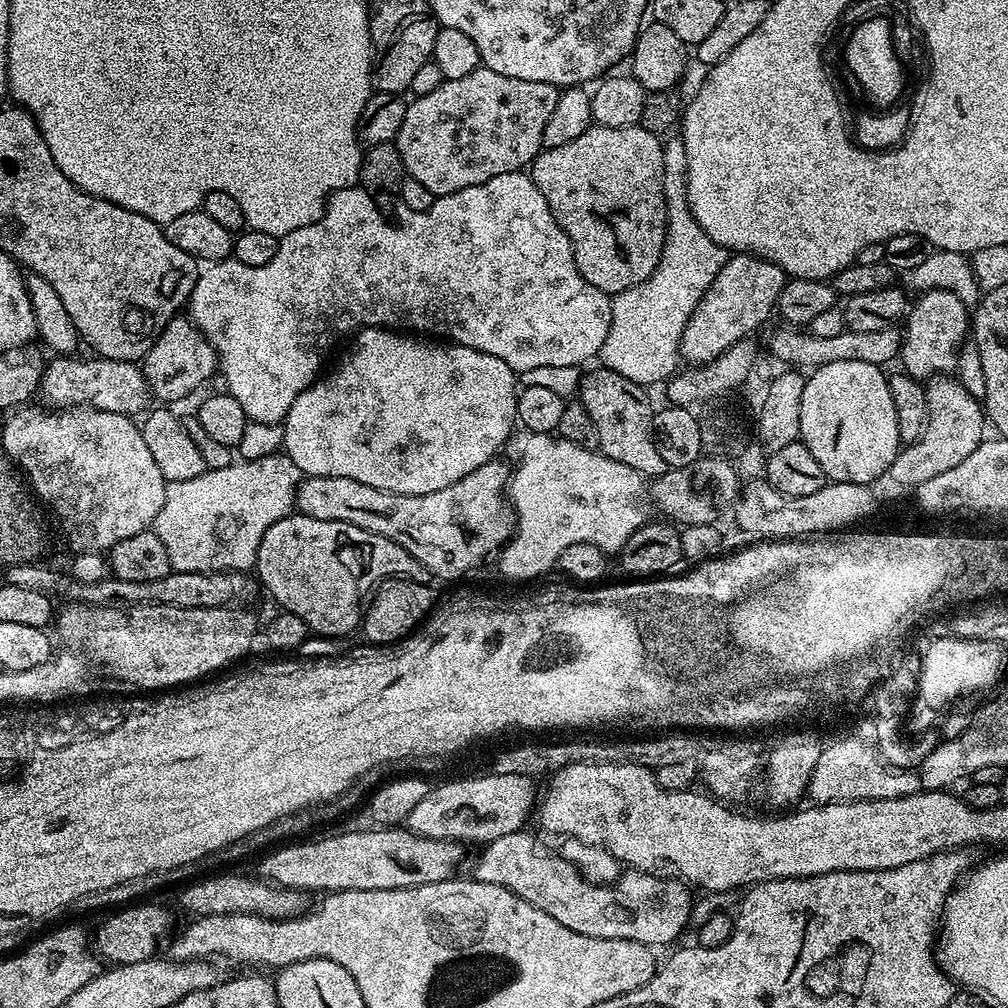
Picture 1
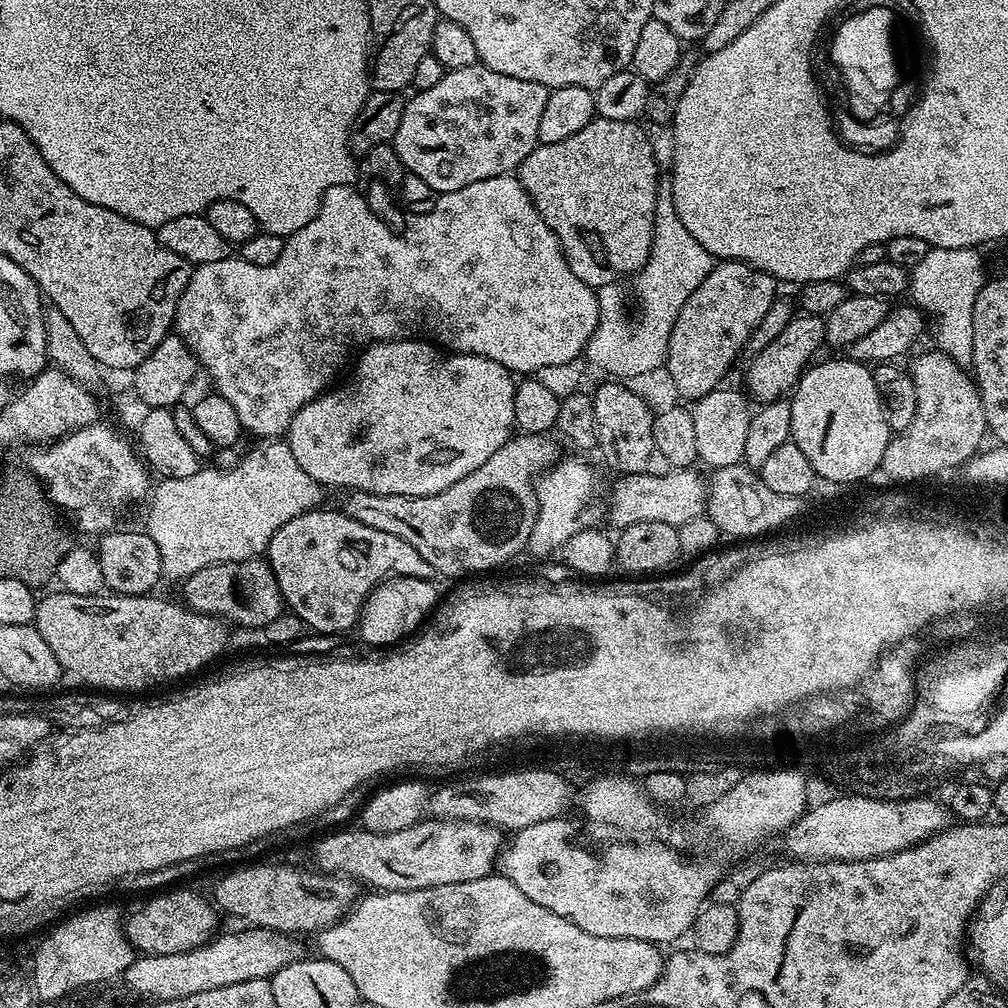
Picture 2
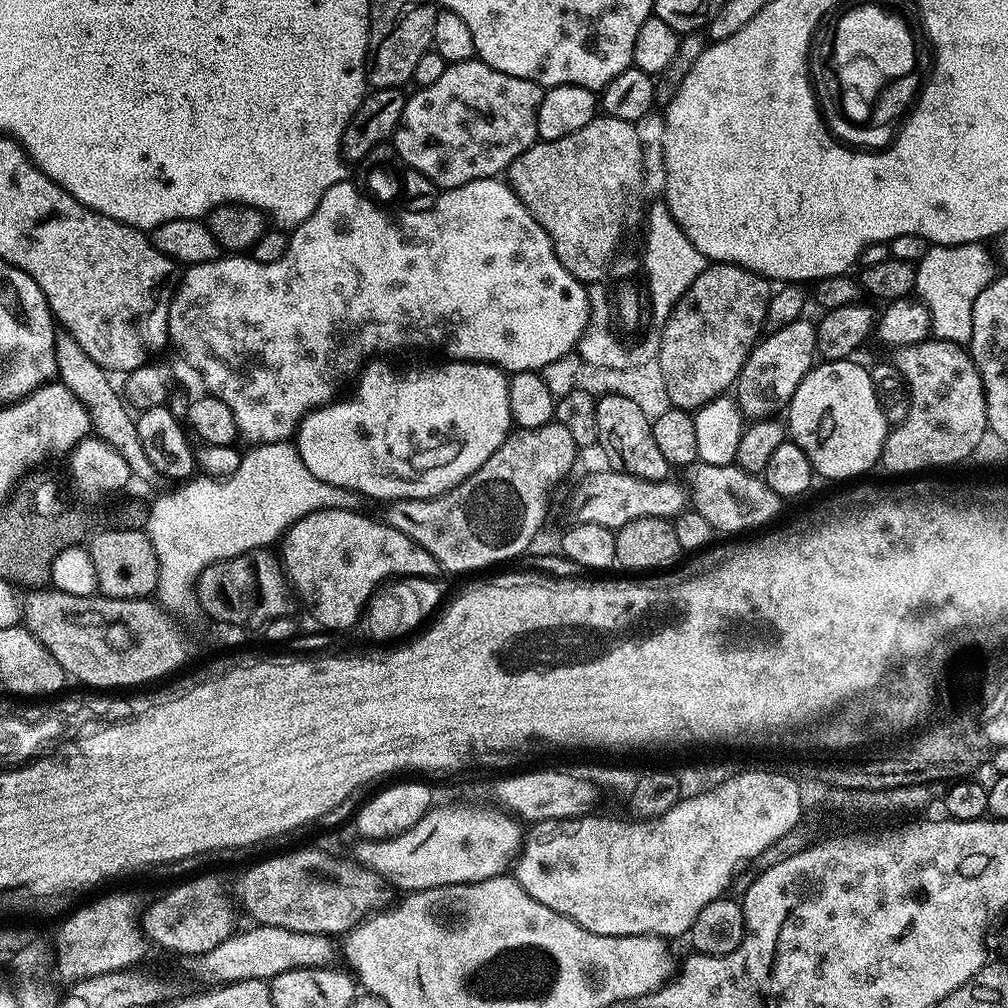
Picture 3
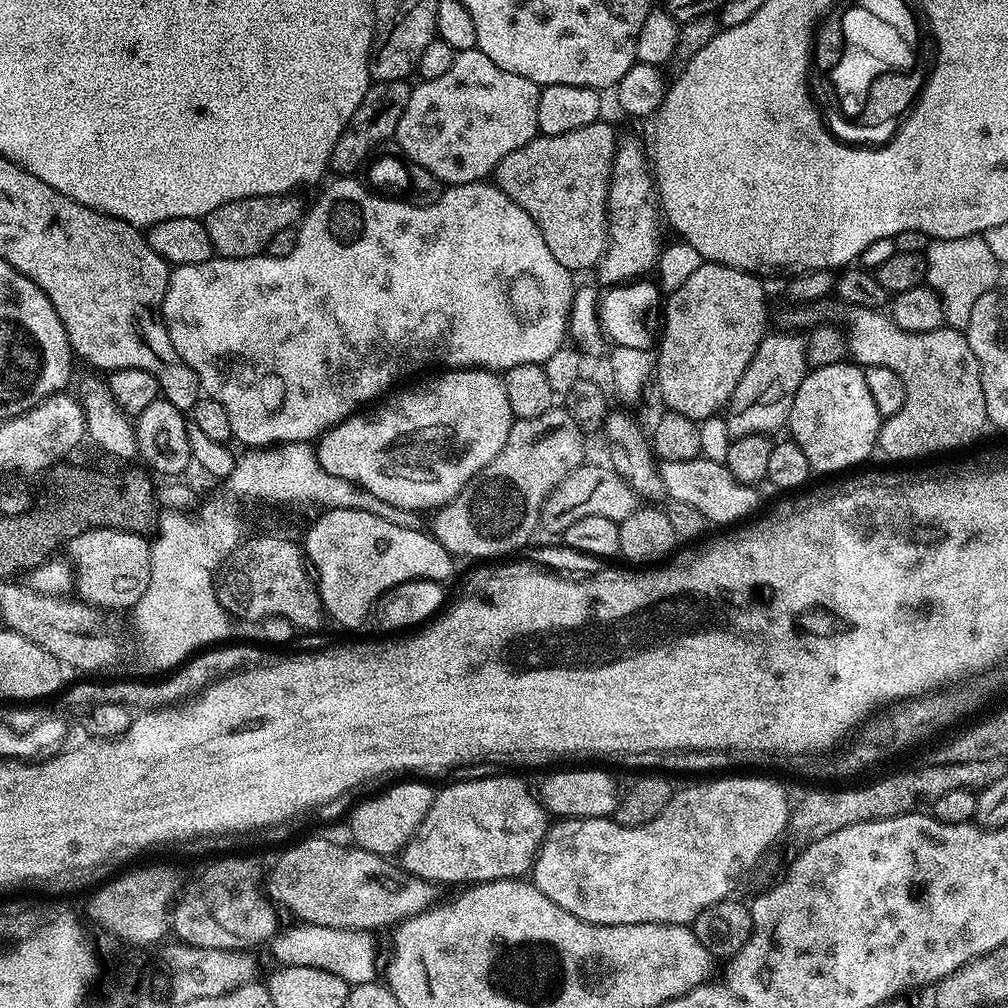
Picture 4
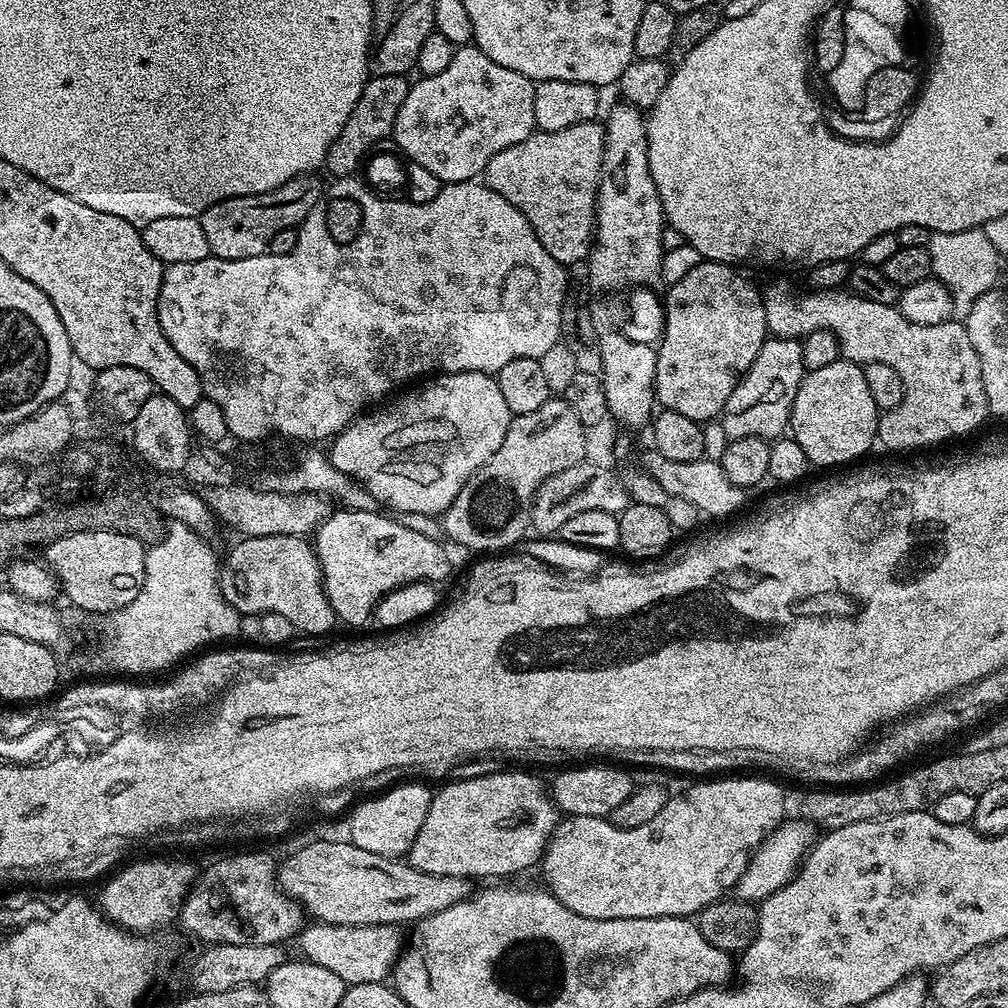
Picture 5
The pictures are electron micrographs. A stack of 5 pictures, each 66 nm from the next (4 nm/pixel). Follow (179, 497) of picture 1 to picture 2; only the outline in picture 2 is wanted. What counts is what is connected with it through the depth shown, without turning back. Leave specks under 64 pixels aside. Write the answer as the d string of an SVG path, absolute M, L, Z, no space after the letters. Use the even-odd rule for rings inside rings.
M272 438L257 444L260 445L250 449L248 456L241 455L232 469L204 466L199 472L190 474L190 478L164 478L159 481L157 488L155 485L151 489L152 505L148 508L146 531L150 538L154 538L158 554L162 554L162 566L167 579L183 582L190 574L211 564L259 557L267 549L270 538L282 526L286 526L290 518L313 511L319 505L316 503L320 500L321 485L310 478L302 466L298 466L298 458L294 458L287 442Z

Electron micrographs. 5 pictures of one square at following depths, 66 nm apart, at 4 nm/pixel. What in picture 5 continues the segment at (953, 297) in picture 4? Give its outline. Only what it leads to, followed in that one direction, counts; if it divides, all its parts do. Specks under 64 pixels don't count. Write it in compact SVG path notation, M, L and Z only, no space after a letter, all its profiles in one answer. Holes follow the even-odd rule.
M983 228L931 233L927 250L932 263L932 276L941 280L946 290L950 290L957 317L967 317L972 303L997 287L996 279L1000 276L1002 256L990 243L990 238L986 238Z

